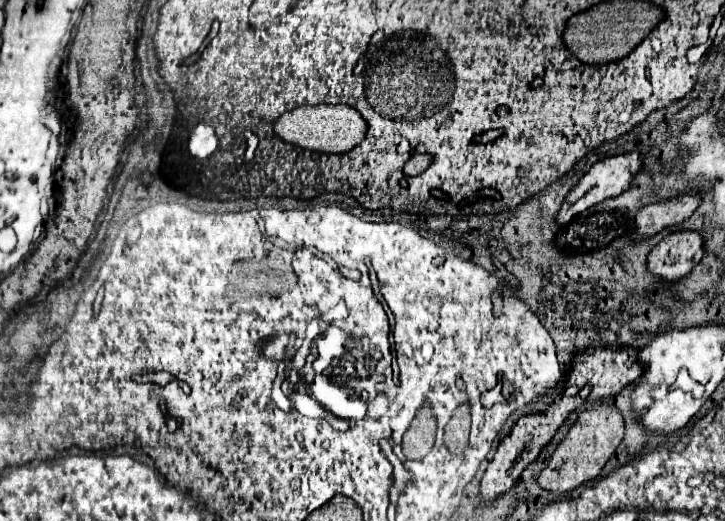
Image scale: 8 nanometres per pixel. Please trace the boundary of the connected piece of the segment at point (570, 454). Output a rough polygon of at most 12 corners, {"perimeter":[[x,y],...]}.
{"perimeter":[[596,404],[552,454],[538,482],[570,494],[600,474],[624,436],[614,406]]}

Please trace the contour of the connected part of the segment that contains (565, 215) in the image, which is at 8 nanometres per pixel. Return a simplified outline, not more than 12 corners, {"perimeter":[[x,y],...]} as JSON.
{"perimeter":[[636,152],[598,160],[566,194],[556,224],[628,190]]}

